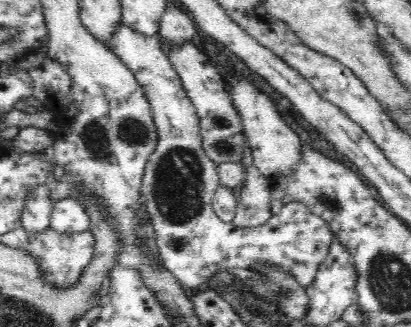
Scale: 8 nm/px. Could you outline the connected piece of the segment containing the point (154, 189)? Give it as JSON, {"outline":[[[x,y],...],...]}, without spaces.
{"outline":[[[120,19],[116,31],[108,39],[104,39],[103,43],[132,71],[138,84],[146,92],[145,97],[153,114],[158,143],[144,167],[141,196],[145,199],[146,212],[153,221],[163,266],[178,277],[181,285],[189,293],[200,285],[211,284],[218,271],[238,267],[251,269],[254,264],[276,265],[280,270],[294,276],[300,287],[304,289],[310,287],[318,268],[326,259],[334,237],[330,224],[296,200],[284,204],[278,214],[271,214],[264,225],[238,227],[232,221],[222,221],[213,208],[213,198],[220,187],[217,163],[208,157],[203,148],[200,119],[196,108],[188,99],[181,78],[173,69],[166,53],[162,52],[160,39],[138,33],[131,25],[124,25],[123,19]]]}

